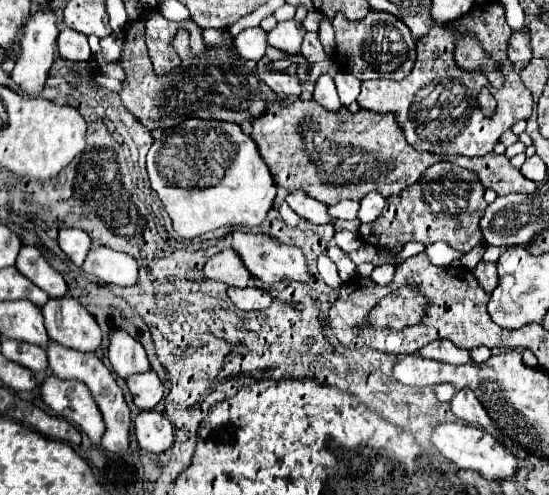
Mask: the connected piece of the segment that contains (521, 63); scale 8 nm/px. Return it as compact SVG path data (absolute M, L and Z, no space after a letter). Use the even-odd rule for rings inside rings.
M527 26L523 30L519 30L519 32L513 32L507 52L509 52L509 60L515 64L515 70L517 68L523 70L529 64L533 54L531 54L531 36L529 36ZM513 40L517 40L517 42L513 42Z

